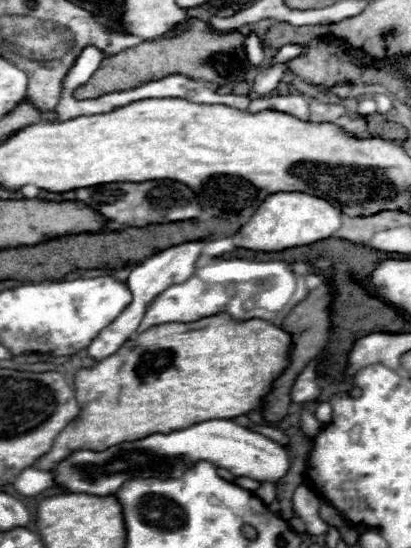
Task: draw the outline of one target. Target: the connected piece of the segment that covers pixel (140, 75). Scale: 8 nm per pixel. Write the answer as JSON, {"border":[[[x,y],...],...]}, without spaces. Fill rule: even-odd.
{"border":[[[191,18],[187,28],[181,34],[147,40],[139,46],[121,50],[115,56],[103,58],[101,64],[103,68],[99,66],[99,70],[91,76],[91,80],[73,92],[75,98],[85,100],[85,98],[103,96],[105,92],[129,90],[135,84],[145,84],[145,80],[159,80],[169,74],[181,74],[191,80],[209,80],[217,84],[227,84],[227,82],[237,80],[237,76],[245,74],[249,68],[249,62],[243,50],[243,36],[239,32],[217,34],[211,30],[207,22],[197,20],[197,18]],[[211,58],[215,58],[215,66],[211,64]]]}

